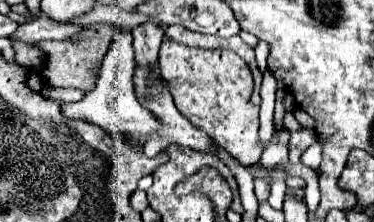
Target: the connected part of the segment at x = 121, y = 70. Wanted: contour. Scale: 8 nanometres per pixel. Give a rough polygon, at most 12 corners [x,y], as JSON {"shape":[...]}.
{"shape":[[128,30],[114,36],[96,88],[60,102],[70,120],[144,146],[164,124],[132,90]]}

